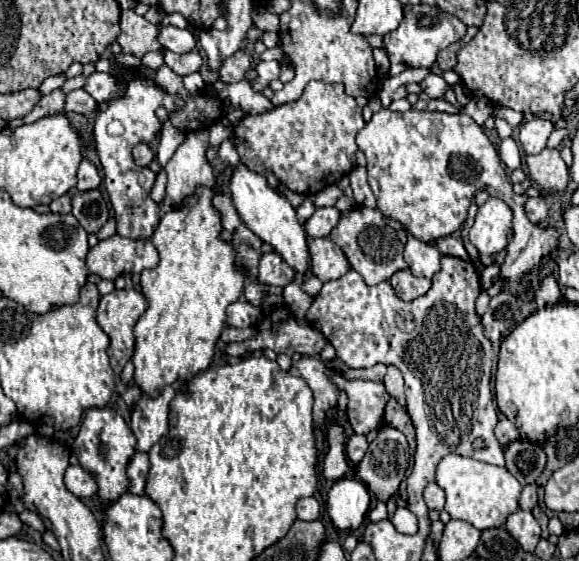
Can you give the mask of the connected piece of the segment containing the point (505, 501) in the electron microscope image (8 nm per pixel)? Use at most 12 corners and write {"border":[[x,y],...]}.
{"border":[[448,454],[434,482],[444,510],[478,530],[518,510],[506,468]]}

